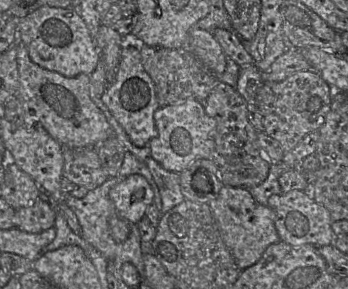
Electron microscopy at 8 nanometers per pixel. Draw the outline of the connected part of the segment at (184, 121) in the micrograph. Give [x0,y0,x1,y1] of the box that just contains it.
[148,99,216,173]

